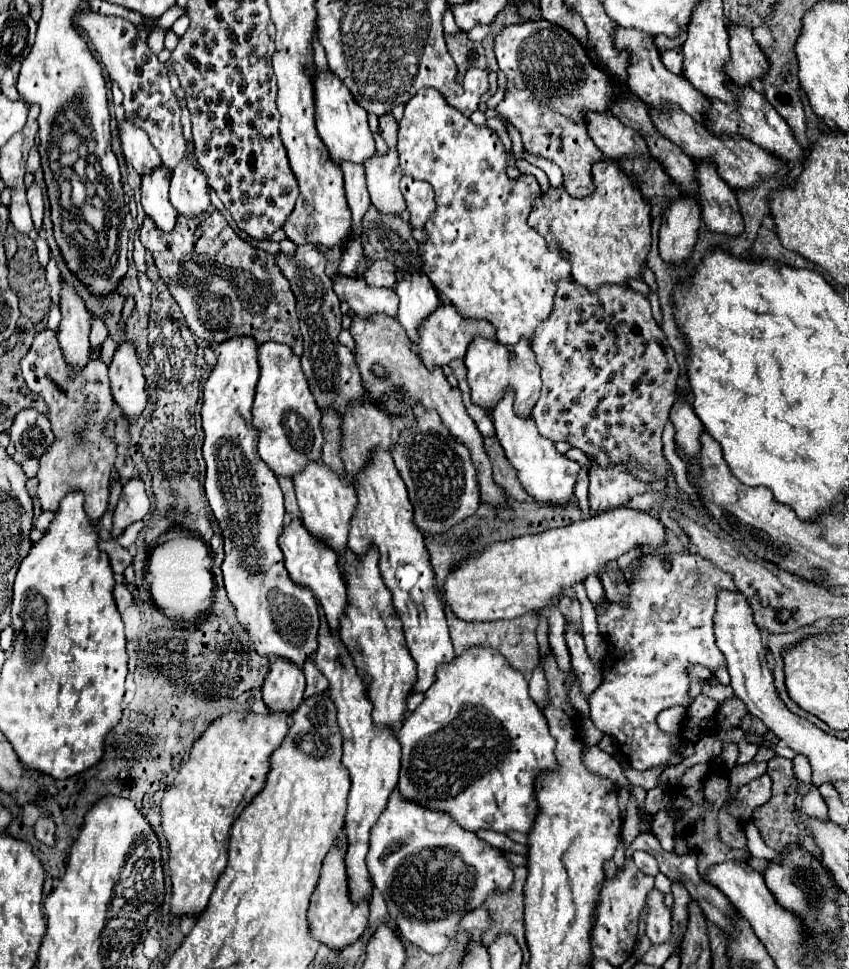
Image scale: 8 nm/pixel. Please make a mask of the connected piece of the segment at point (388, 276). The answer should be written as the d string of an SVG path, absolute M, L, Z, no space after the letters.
M377 260L371 264L371 268L365 274L365 282L373 284L373 286L385 286L385 288L393 288L397 282L397 272L395 266L389 260Z

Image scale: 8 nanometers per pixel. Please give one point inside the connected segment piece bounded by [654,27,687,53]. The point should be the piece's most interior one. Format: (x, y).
(662, 42)

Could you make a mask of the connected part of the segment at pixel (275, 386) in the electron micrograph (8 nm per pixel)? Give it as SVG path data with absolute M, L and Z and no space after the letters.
M265 342L257 348L259 382L253 402L253 426L259 434L259 456L275 474L293 476L305 464L321 460L323 434L319 426L319 406L313 402L307 378L301 370L299 356L289 346Z

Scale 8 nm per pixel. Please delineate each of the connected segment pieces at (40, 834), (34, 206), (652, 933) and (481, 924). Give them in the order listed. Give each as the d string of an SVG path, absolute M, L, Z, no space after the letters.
M41 816L35 824L35 836L47 844L47 846L53 846L55 844L55 822L49 818L49 816Z
M31 184L27 188L27 200L29 200L29 206L31 206L31 218L33 218L33 226L35 226L35 232L41 230L41 222L43 222L43 192L39 188L39 184Z
M653 888L647 896L647 920L645 934L653 944L667 942L671 934L671 910L663 902L663 892Z
M475 908L471 912L467 912L461 920L459 920L459 926L467 932L471 930L477 930L477 932L483 932L487 926L489 926L489 914L483 910L483 908Z

